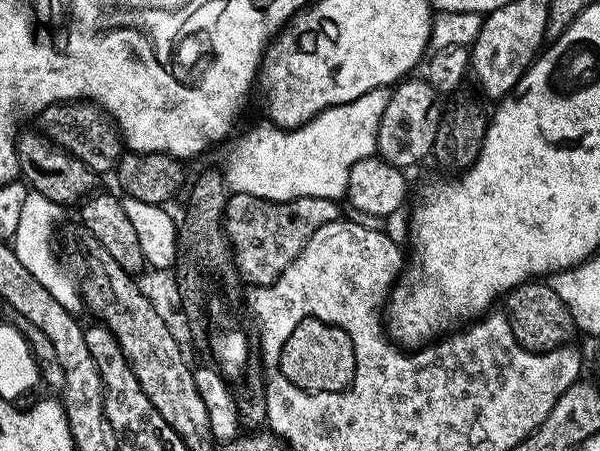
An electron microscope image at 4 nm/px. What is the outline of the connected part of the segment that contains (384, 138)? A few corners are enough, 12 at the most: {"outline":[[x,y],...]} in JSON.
{"outline":[[420,76],[392,86],[375,153],[405,171],[433,151],[443,112]]}

